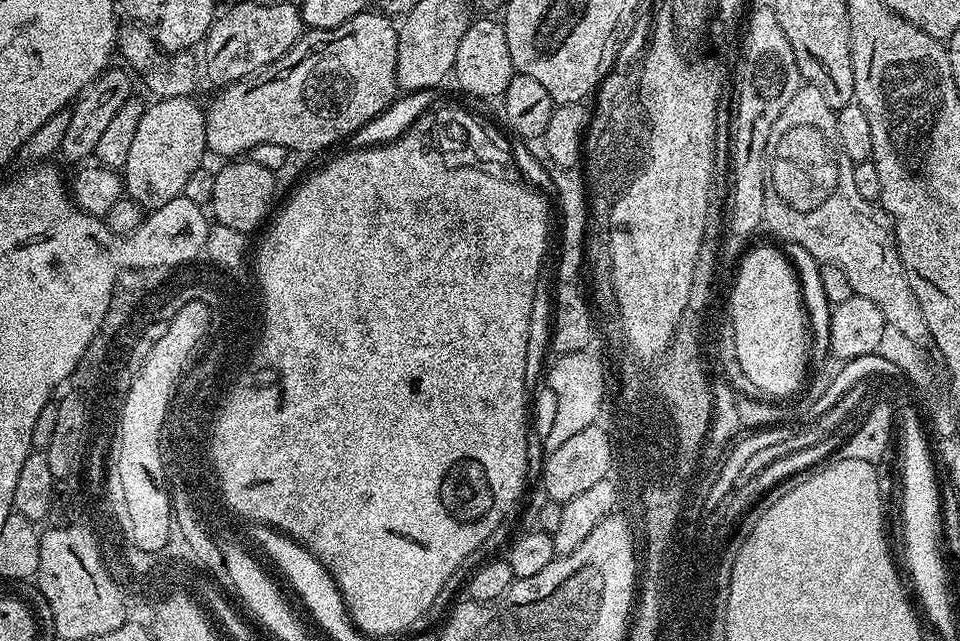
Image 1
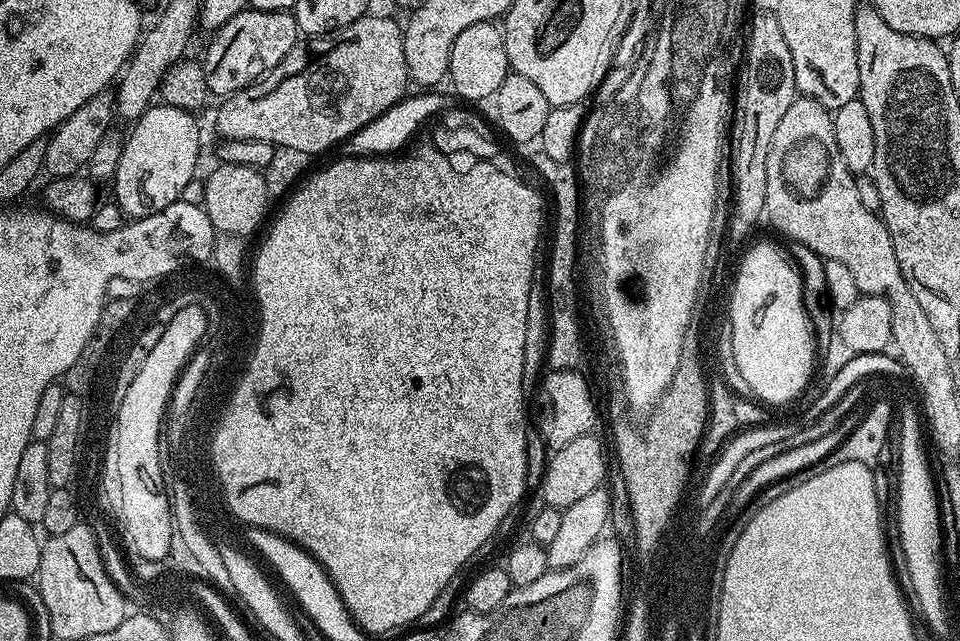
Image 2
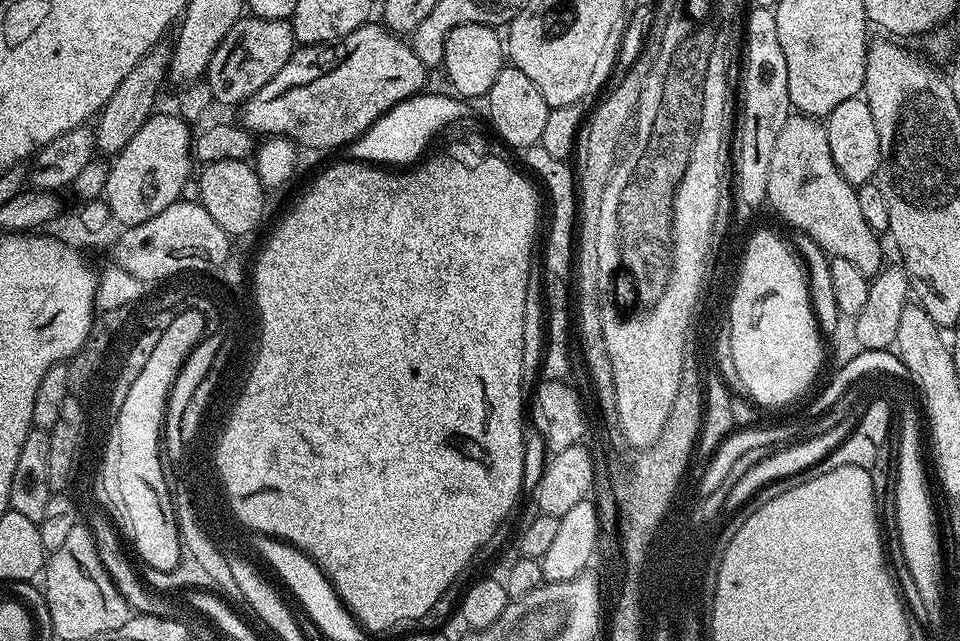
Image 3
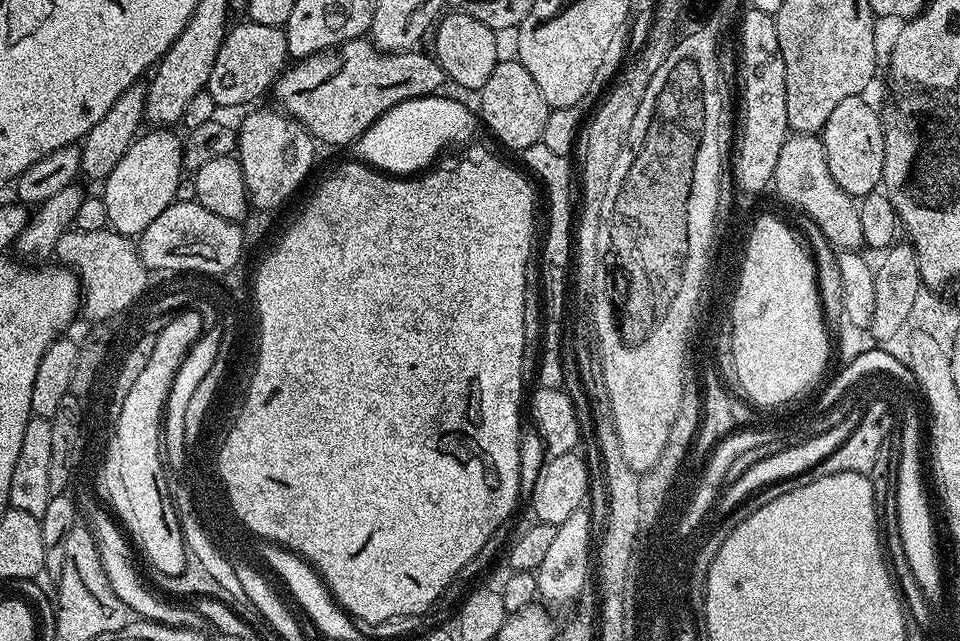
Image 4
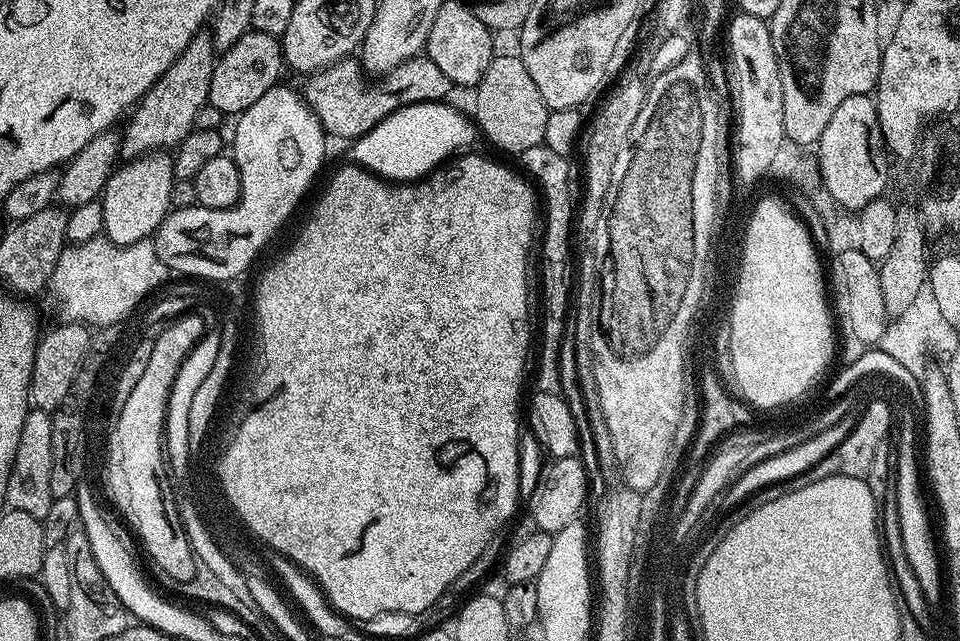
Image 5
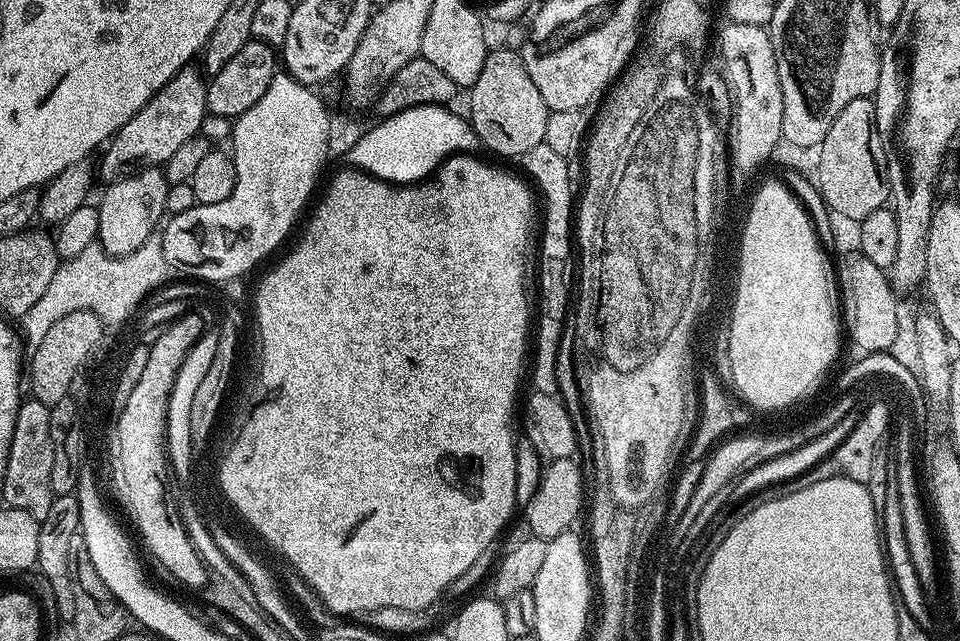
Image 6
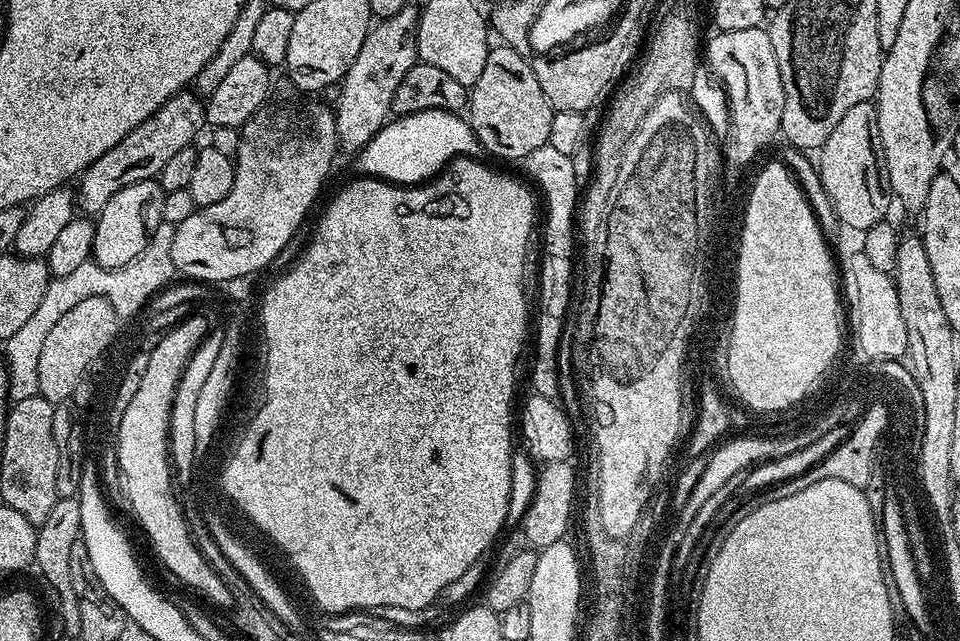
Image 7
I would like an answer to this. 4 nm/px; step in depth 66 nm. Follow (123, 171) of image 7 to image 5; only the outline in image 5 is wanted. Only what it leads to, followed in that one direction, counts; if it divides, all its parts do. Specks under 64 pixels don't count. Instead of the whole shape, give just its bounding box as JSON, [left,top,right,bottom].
[120,30,218,161]

